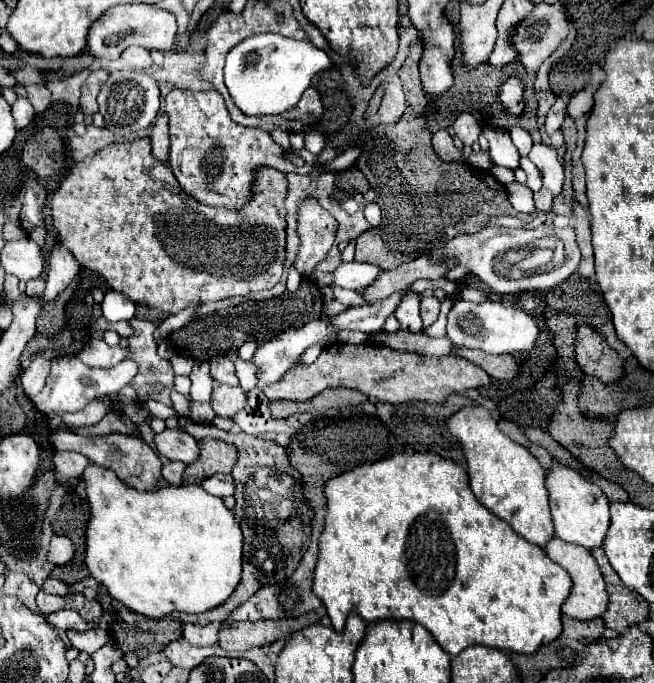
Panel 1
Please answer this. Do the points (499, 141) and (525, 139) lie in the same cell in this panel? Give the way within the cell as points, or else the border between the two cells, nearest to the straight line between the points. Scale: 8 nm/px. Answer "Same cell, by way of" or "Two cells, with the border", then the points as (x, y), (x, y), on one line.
Two cells, with the border (509, 131), (509, 136), (511, 136), (511, 140), (514, 142), (514, 145), (518, 148), (521, 157)

